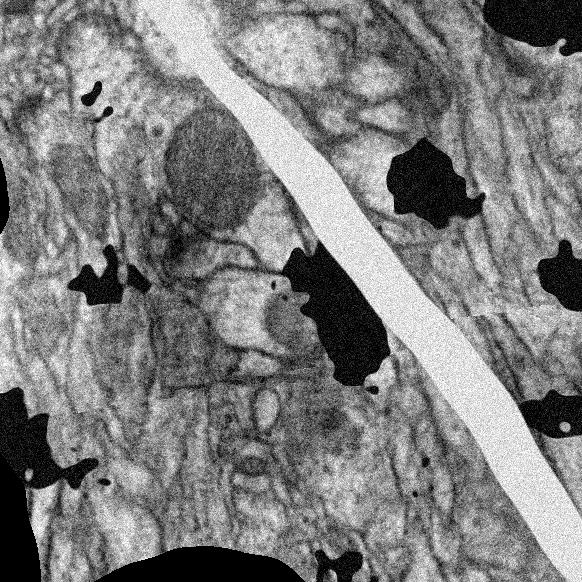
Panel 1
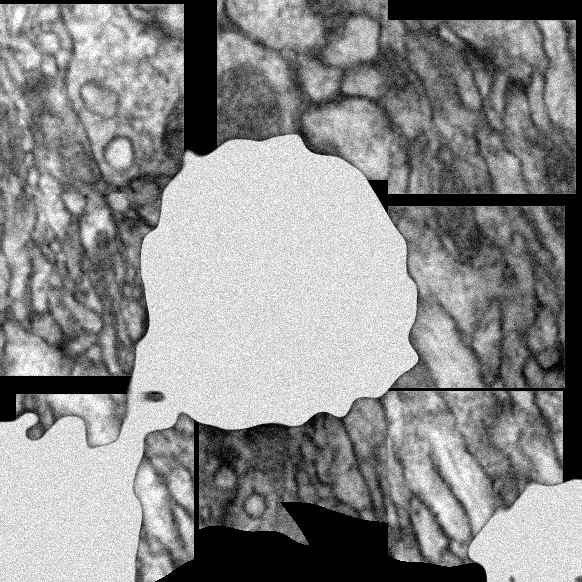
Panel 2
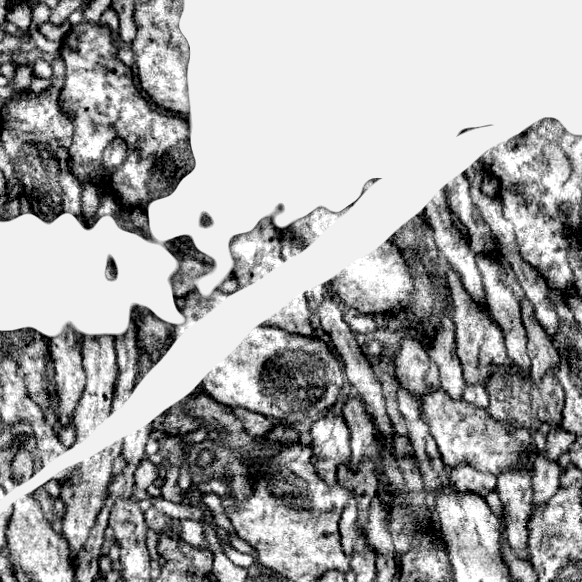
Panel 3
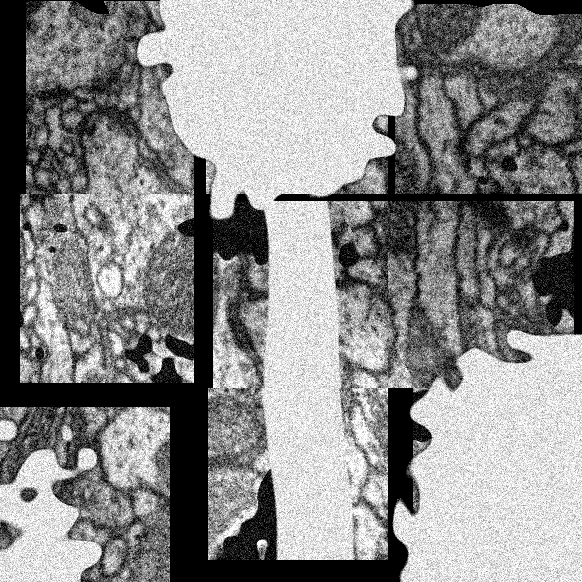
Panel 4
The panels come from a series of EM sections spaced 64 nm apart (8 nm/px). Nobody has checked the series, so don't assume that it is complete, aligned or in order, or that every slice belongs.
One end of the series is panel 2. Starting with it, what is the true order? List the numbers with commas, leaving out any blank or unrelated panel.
2, 4, 1, 3

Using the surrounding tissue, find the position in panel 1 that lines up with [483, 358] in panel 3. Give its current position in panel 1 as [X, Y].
[520, 265]

